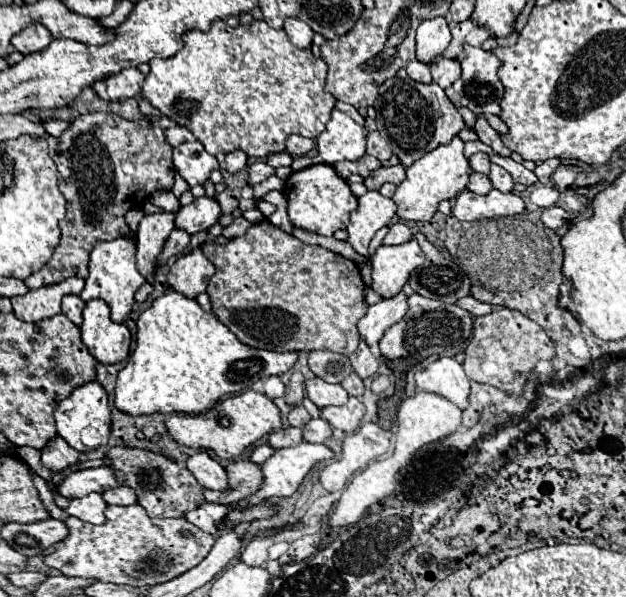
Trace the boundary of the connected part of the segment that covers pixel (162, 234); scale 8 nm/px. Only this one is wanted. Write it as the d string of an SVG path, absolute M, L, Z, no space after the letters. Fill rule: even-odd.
M157 212L143 216L137 230L137 270L149 284L155 284L157 258L175 228L175 216L171 212Z

